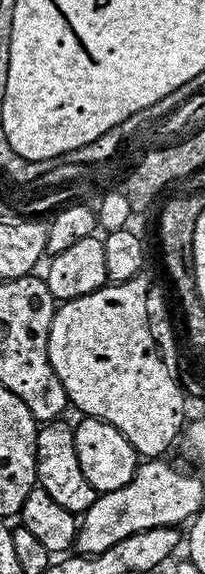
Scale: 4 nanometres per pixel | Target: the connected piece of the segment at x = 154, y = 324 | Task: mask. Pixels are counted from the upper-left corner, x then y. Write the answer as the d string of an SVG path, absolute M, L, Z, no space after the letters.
M141 273L125 283L108 283L99 287L94 293L86 293L77 299L65 299L57 306L56 316L52 318L50 325L50 337L48 338L48 352L50 353L50 365L54 365L54 373L62 381L62 385L68 394L69 404L73 408L84 411L85 416L93 419L101 419L114 429L118 429L130 441L130 445L140 457L160 457L165 454L168 446L177 442L178 436L185 426L183 417L183 399L185 388L180 388L180 375L176 372L176 339L172 336L172 323L168 320L168 303L164 300L164 291L148 276Z

